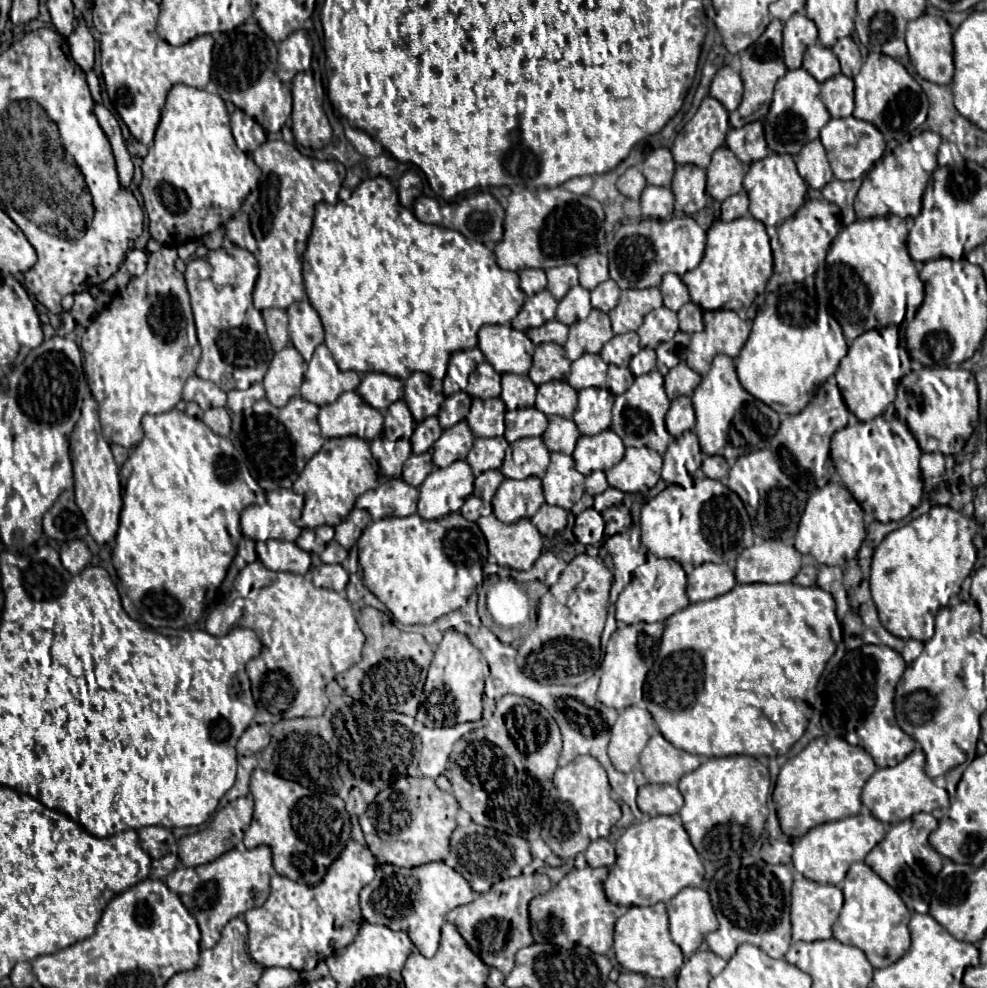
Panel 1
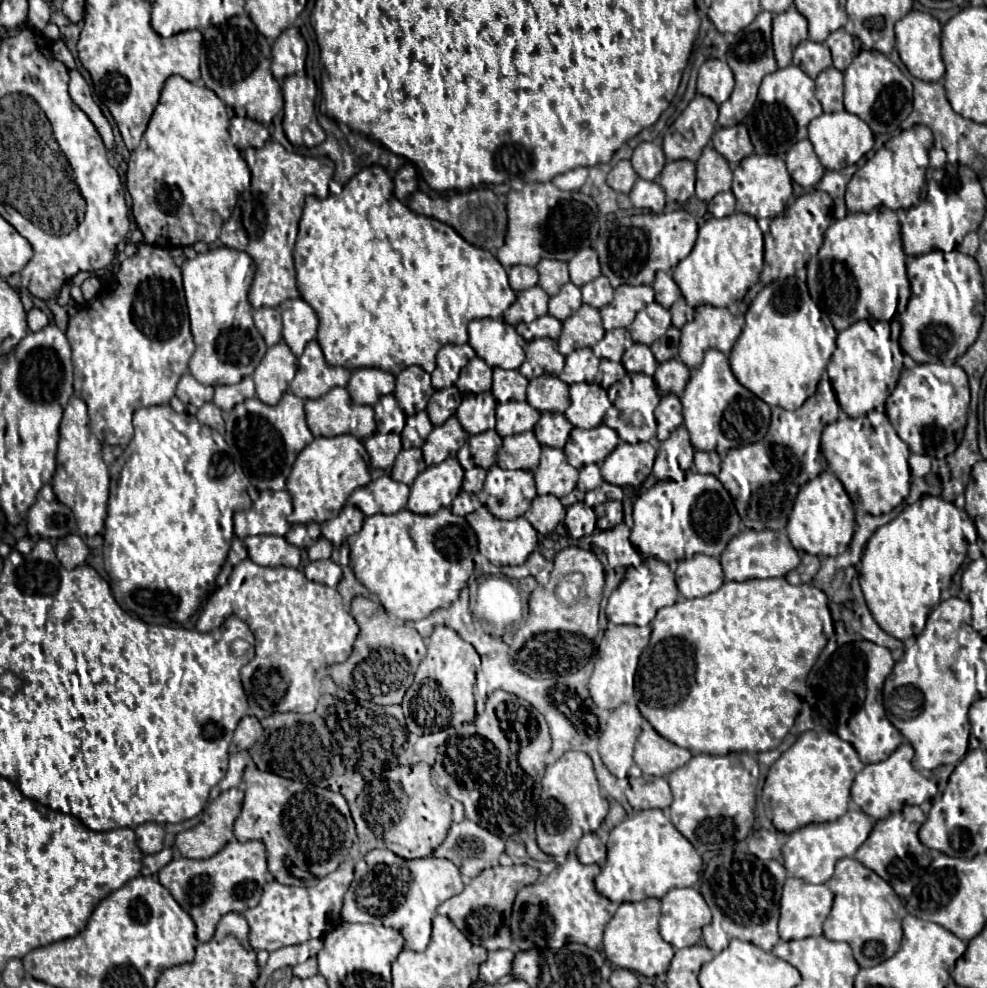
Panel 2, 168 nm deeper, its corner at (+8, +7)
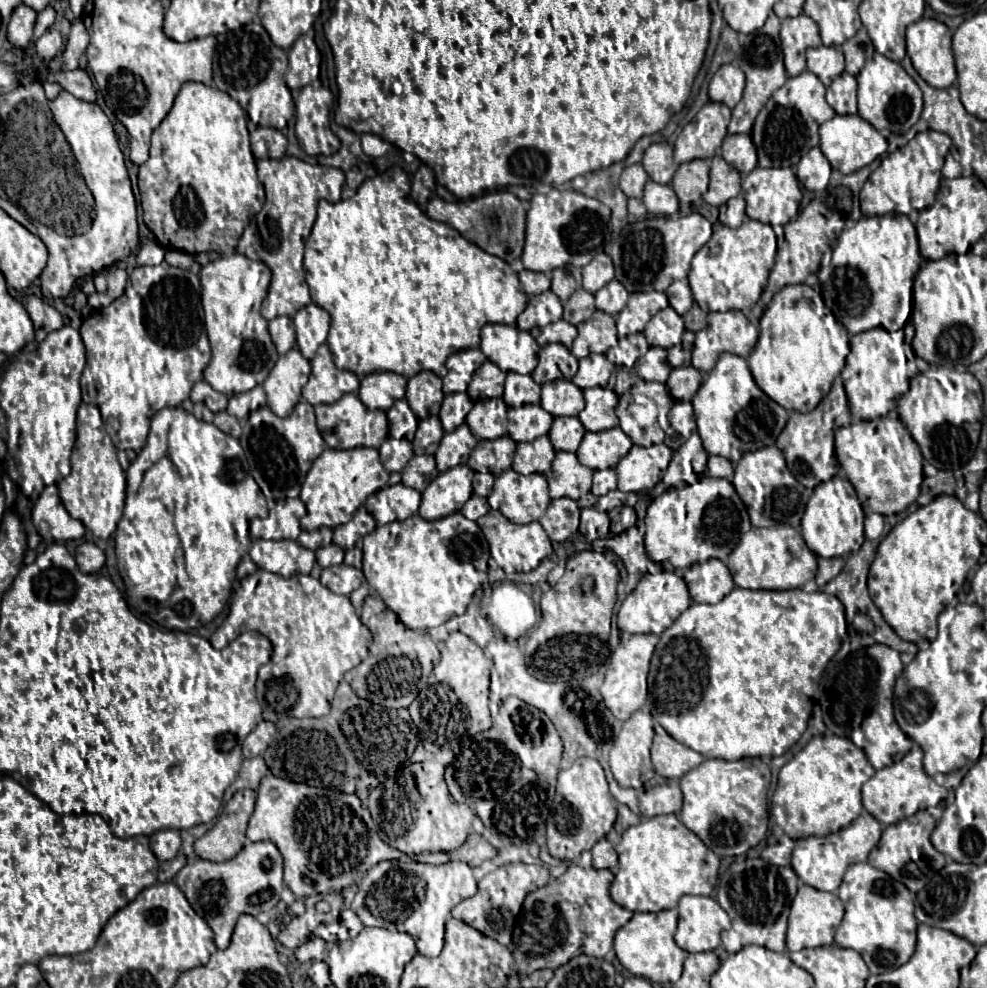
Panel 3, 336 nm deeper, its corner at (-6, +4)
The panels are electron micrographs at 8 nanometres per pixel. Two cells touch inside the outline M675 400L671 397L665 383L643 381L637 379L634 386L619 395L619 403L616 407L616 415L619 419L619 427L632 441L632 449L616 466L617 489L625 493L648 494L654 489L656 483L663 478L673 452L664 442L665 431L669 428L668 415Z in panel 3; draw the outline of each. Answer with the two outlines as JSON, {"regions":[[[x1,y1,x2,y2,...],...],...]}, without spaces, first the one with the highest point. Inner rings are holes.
{"regions":[[[637,379,634,386,619,395,619,403,616,407,616,415,619,419,619,427,628,435,633,445,639,447,651,447,652,445,663,443,665,431,669,428,668,415,675,400,671,397,665,383,643,381]],[[665,443,651,447,633,445,616,466,617,489,625,493,648,494,663,478,673,452]]]}

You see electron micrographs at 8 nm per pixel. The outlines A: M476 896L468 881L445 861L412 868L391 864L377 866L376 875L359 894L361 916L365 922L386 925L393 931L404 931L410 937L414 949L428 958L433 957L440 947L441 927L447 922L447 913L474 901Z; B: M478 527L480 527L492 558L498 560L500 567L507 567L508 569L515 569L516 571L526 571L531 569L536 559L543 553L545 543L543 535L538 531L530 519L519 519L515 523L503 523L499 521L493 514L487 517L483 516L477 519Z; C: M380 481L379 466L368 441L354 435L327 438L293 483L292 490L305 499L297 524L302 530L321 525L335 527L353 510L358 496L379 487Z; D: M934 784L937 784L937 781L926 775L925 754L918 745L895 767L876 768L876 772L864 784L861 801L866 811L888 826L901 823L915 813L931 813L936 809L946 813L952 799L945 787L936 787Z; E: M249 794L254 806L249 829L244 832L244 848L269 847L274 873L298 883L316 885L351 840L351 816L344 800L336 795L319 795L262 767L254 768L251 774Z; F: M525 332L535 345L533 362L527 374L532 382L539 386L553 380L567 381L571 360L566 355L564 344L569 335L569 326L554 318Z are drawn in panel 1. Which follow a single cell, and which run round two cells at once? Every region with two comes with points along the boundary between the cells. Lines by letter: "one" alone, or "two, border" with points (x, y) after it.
A: one
B: one
C: one
D: one
E: one
F: two, border (535, 346), (546, 341), (563, 346)

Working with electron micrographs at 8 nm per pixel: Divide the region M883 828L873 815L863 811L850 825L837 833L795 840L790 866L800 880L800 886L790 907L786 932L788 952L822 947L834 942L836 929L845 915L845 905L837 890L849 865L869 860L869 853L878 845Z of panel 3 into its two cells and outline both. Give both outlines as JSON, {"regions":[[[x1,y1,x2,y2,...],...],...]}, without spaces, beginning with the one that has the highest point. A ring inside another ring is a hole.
{"regions":[[[863,811,850,825,837,833,825,837,811,836,795,840,790,866,800,883,820,891,837,892,848,866,869,860,869,853,878,845,883,828,873,815]],[[800,883,796,896,792,900,786,932,788,952,804,948,822,947,834,942,837,927,845,915,845,905,837,892,820,891,810,885]]]}

